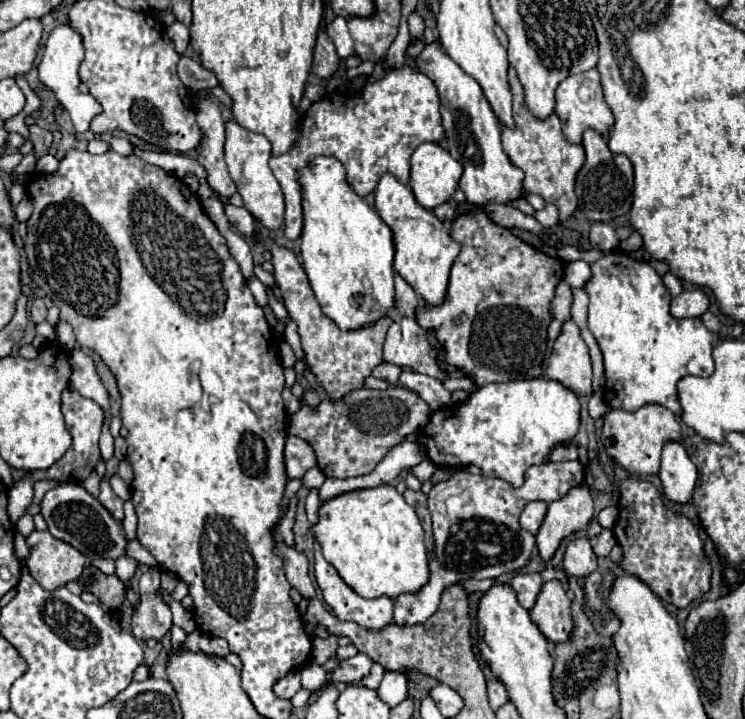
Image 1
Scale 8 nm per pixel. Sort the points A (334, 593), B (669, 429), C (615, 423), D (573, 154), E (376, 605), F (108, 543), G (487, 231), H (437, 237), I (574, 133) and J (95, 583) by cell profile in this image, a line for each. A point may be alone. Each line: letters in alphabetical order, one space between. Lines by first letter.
A E
B C
D
F
G
H
I
J

